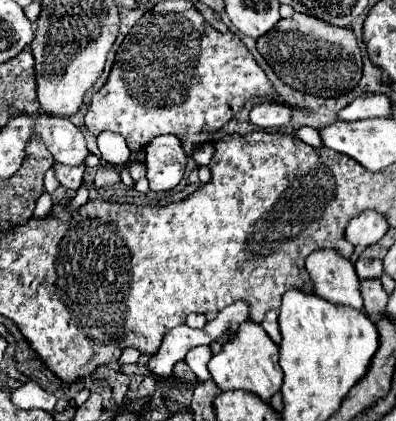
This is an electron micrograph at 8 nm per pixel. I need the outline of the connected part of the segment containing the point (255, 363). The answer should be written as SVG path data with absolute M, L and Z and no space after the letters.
M245 320L237 334L223 346L223 350L211 358L209 372L221 390L247 390L269 402L269 398L281 390L281 368L279 368L279 346L267 336L261 324Z

